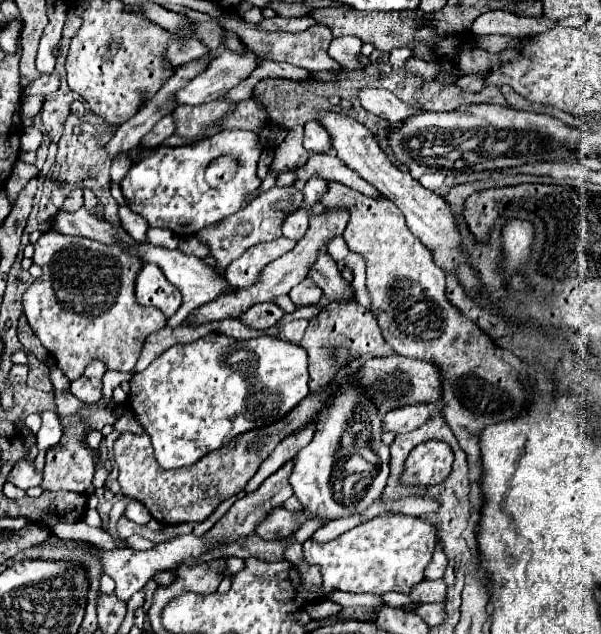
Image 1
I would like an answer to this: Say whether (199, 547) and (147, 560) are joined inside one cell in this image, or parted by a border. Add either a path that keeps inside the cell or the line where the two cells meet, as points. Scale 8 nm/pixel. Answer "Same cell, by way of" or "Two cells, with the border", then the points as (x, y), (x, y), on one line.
Same cell, by way of (173, 551)

